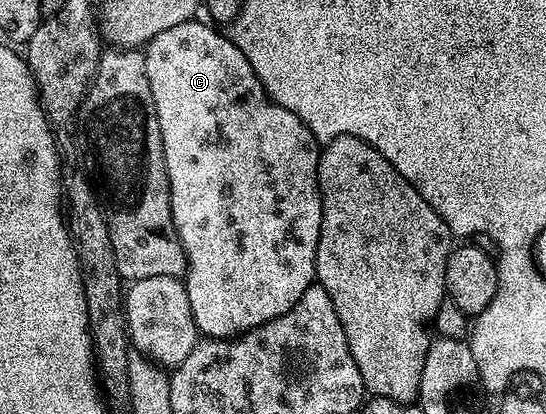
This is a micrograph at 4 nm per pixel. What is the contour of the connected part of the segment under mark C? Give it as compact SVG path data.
M194 19L187 23L179 23L179 27L167 27L167 31L159 31L159 35L149 40L143 52L147 67L147 83L151 83L151 95L163 139L163 159L169 180L171 219L185 252L186 266L183 280L187 300L191 302L191 315L195 319L197 332L202 338L228 339L239 337L242 333L291 311L291 307L299 303L303 291L307 291L307 287L315 283L317 276L315 255L319 247L321 230L321 188L317 182L321 149L315 135L311 135L311 131L301 122L299 115L291 115L287 107L279 107L279 103L275 103L266 95L263 83L255 75L251 63L247 63L247 55L243 55L243 51L239 51L239 47L235 47L235 43L230 41L224 32L218 31L212 24L209 25L204 25L201 19Z

